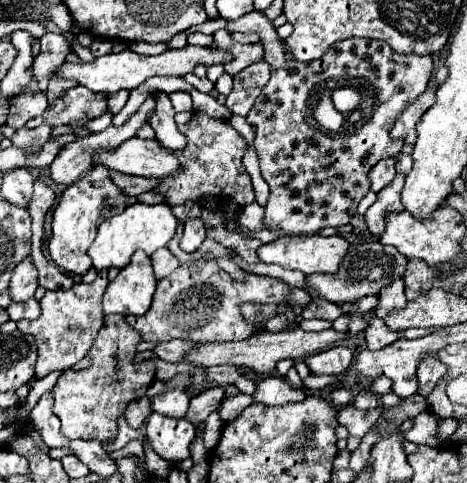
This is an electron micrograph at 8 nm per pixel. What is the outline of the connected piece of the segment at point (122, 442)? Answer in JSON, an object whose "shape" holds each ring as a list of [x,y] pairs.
{"shape":[[[123,414],[118,420],[118,434],[115,443],[111,445],[105,444],[104,442],[102,445],[108,452],[113,452],[123,448],[133,439],[138,439],[143,444],[144,436],[143,431],[133,432],[133,429],[130,428],[126,422],[125,414]]]}

